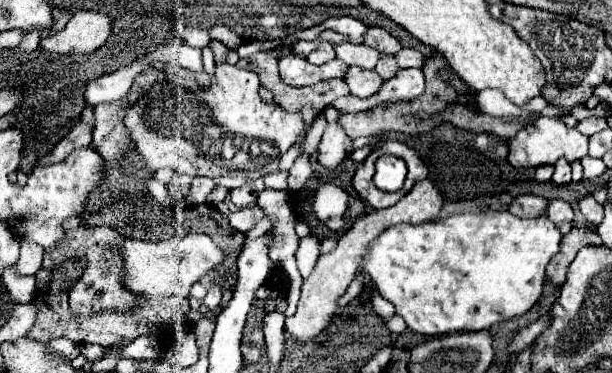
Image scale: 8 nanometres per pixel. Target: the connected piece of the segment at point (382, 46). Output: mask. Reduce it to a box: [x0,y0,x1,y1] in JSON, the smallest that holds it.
[362,26,402,54]

